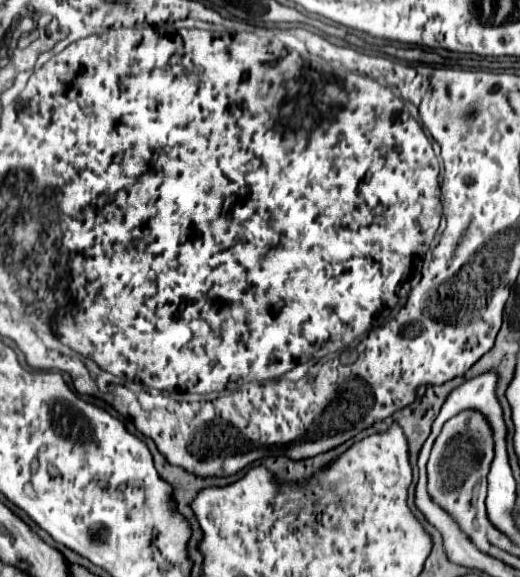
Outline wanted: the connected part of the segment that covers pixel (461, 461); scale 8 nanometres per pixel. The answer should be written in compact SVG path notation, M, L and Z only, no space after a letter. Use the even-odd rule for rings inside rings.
M465 410L457 416L453 416L437 436L431 458L427 462L427 490L433 502L437 506L443 506L447 514L457 522L457 526L467 526L467 514L469 514L469 498L477 490L477 484L483 480L481 474L489 472L493 456L493 436L487 420L475 412L475 410ZM453 504L459 512L465 512L463 516L457 514L453 516Z

